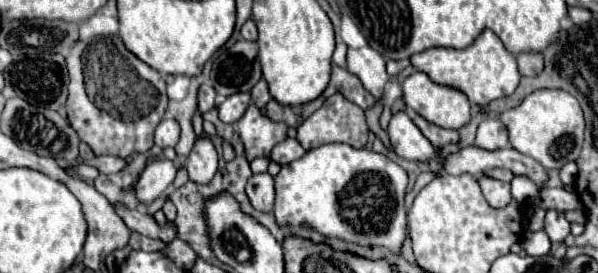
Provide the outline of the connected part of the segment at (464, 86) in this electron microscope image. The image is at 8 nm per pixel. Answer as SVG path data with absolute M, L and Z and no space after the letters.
M482 30L474 44L464 50L456 48L428 48L410 58L412 66L426 72L434 82L462 90L474 106L486 106L496 98L512 94L520 82L516 56L504 48L500 38L492 30Z

